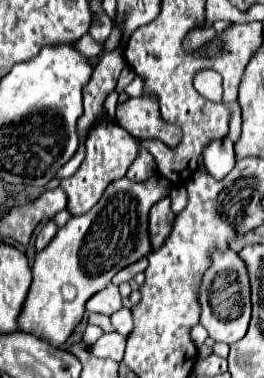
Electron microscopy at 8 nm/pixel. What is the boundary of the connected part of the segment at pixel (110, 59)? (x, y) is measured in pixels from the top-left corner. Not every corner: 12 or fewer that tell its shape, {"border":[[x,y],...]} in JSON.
{"border":[[122,48],[100,58],[88,86],[82,90],[84,114],[78,134],[102,114],[106,96],[116,88],[126,66]]}

